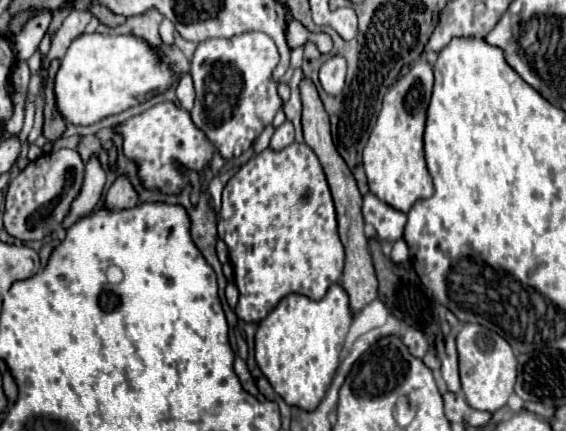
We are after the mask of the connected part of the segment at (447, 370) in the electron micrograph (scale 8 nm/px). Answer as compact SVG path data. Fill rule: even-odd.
M453 333L445 337L445 345L447 345L447 359L443 359L441 363L441 373L443 379L447 381L447 389L457 393L461 389L459 383L459 369L457 369L457 349L455 349L455 337Z

